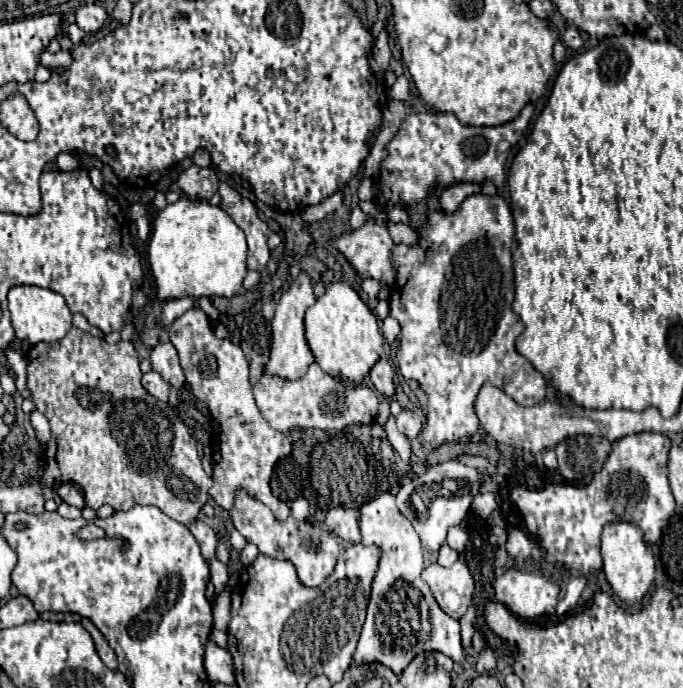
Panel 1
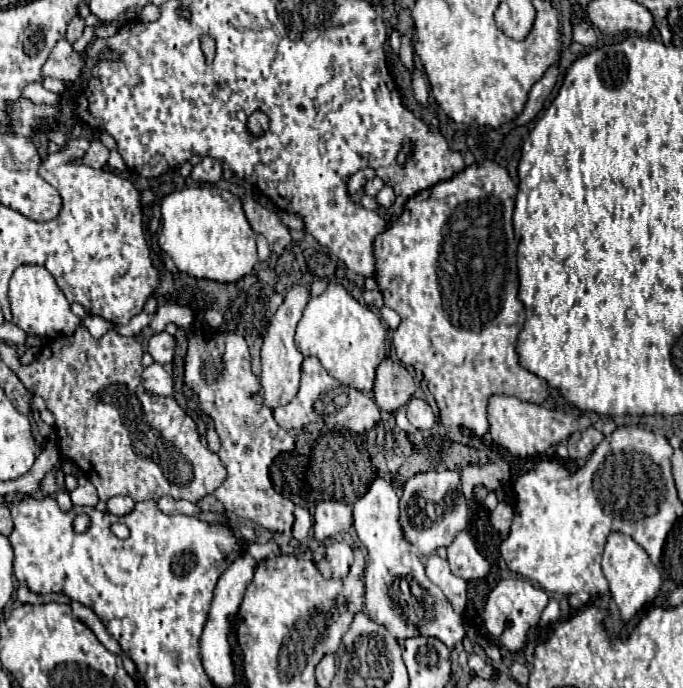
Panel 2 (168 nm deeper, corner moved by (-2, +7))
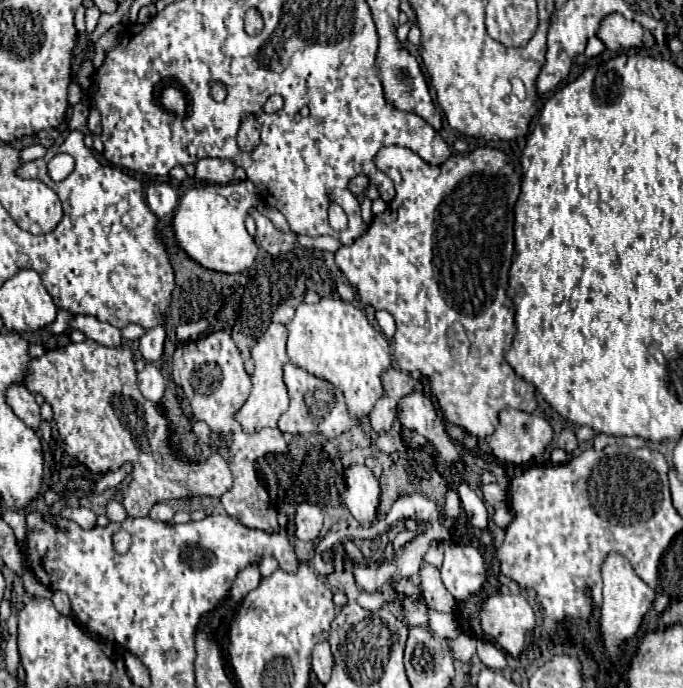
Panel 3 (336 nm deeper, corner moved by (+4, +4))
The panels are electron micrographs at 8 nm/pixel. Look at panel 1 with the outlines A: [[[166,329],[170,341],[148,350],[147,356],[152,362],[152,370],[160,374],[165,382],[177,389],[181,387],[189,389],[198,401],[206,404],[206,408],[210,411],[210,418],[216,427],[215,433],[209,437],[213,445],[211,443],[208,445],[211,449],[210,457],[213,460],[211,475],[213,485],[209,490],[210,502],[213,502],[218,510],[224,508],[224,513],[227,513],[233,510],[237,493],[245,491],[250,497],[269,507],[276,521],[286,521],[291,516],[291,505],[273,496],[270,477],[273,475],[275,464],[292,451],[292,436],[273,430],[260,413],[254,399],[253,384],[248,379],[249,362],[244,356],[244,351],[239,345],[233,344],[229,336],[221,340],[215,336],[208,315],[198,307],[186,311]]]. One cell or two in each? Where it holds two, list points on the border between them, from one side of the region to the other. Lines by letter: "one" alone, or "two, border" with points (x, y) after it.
A: two, border (170, 340), (178, 355), (179, 366), (189, 388)

